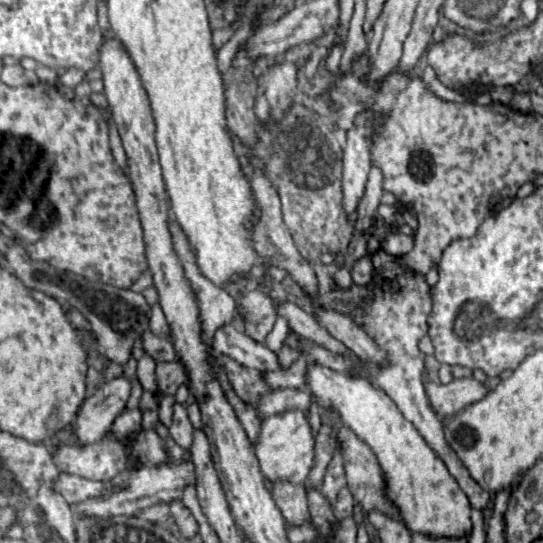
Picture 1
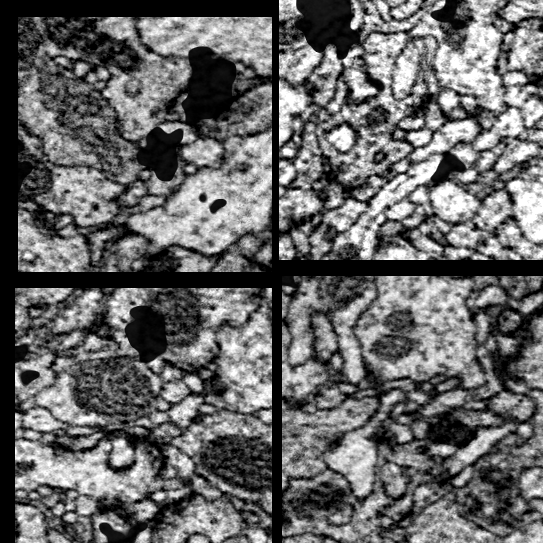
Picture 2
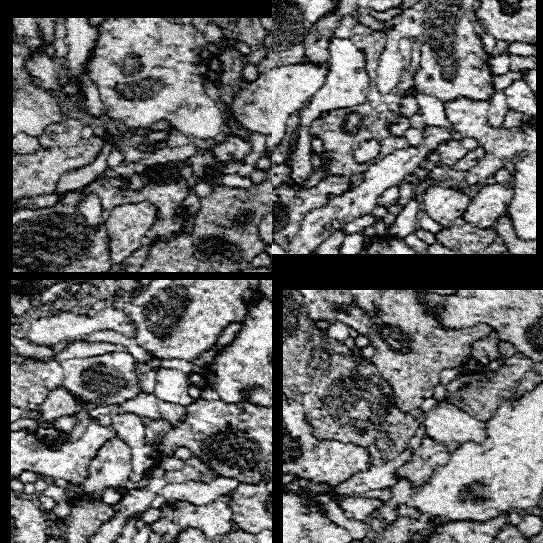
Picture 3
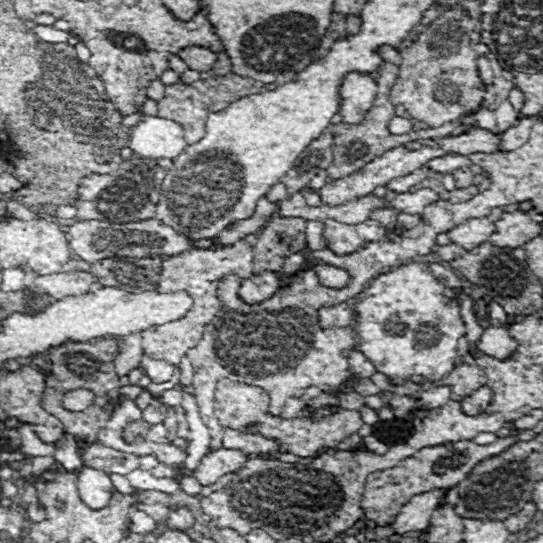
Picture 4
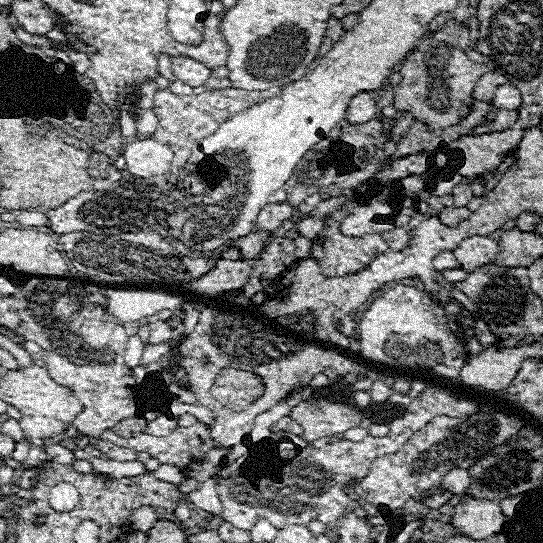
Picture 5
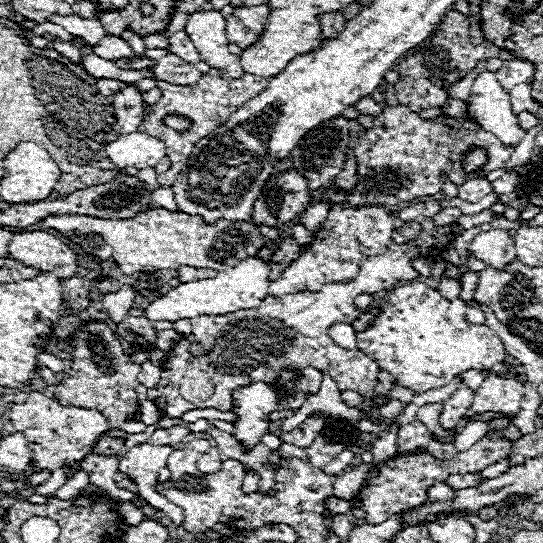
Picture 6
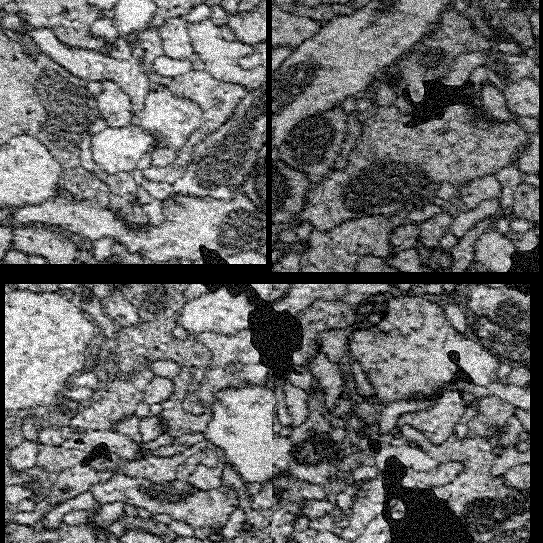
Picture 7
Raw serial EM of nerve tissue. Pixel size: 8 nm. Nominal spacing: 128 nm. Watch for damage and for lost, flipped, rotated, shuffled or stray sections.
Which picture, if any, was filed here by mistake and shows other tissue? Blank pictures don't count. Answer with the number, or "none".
1

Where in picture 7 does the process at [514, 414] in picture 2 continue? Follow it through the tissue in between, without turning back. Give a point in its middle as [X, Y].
[438, 423]

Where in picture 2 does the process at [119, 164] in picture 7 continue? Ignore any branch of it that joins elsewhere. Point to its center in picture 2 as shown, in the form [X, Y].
[208, 153]

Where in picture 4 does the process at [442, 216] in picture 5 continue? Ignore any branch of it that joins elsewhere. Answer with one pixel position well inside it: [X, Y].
[457, 196]

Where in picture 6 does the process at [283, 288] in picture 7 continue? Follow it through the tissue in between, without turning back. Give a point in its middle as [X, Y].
[288, 253]

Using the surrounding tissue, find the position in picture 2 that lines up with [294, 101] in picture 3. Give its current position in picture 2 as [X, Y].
[309, 107]

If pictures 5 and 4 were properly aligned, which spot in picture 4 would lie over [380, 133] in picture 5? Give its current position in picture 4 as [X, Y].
[382, 126]

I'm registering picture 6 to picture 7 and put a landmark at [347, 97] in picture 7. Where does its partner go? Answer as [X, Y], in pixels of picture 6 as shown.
[352, 97]

